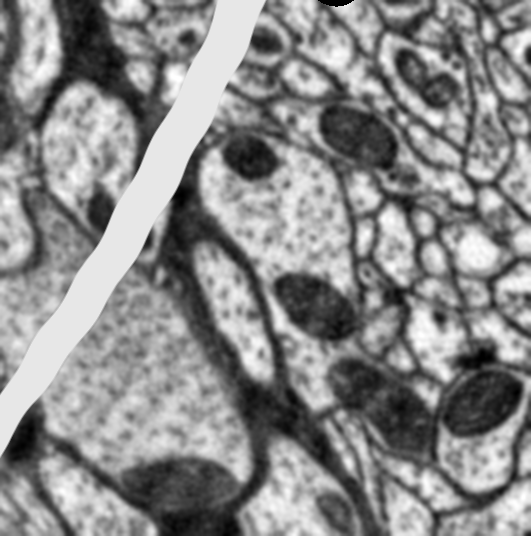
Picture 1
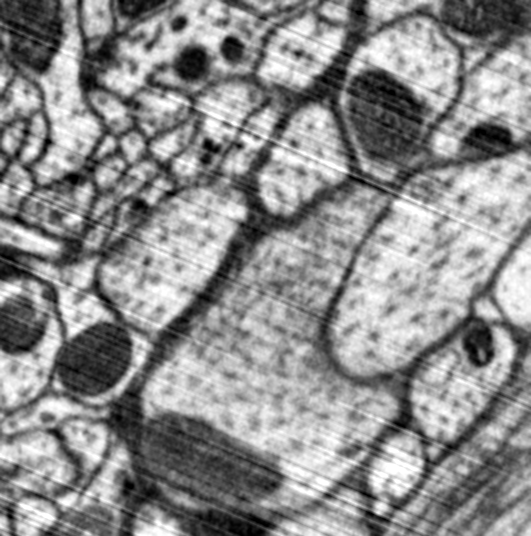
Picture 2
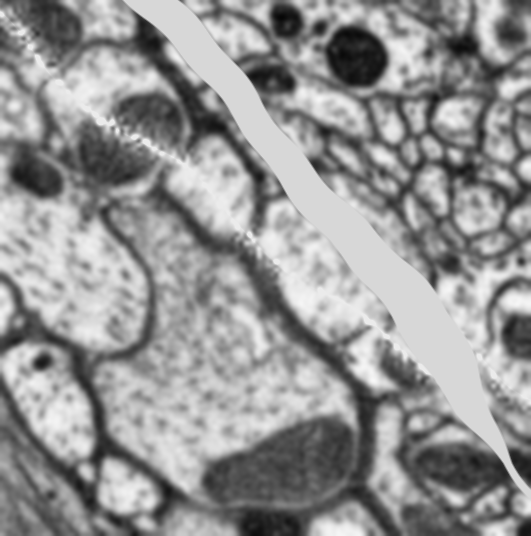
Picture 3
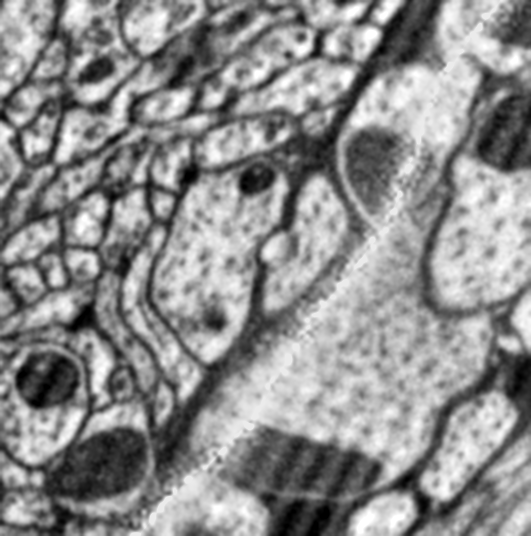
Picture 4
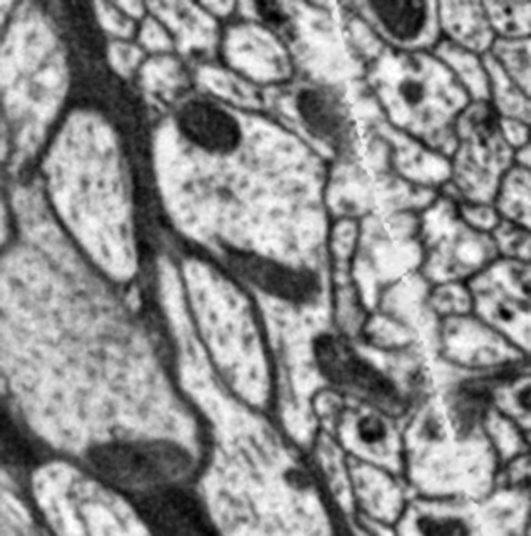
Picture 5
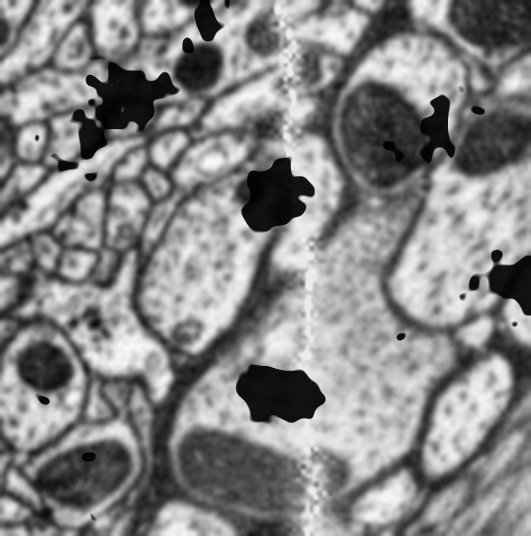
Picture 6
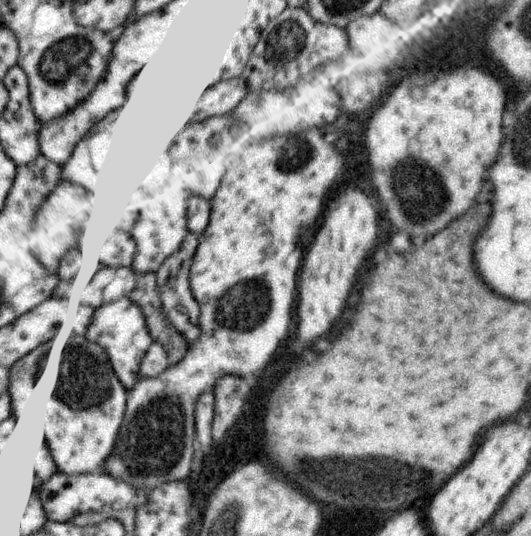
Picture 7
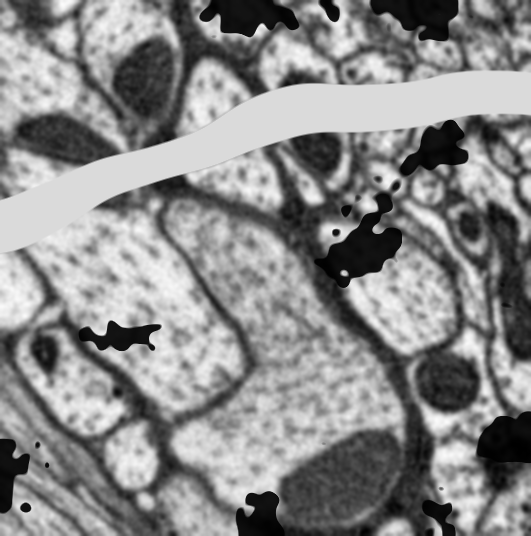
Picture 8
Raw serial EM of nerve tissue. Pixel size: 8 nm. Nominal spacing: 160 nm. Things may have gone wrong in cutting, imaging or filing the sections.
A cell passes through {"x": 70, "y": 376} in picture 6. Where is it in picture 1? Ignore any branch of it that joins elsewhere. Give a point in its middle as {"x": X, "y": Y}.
{"x": 484, "y": 411}

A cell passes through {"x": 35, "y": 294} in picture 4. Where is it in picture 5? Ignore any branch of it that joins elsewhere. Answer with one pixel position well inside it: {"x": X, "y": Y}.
{"x": 471, "y": 251}

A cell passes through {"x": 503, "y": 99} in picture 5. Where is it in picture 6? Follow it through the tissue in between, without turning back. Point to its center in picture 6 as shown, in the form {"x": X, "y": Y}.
{"x": 76, "y": 52}

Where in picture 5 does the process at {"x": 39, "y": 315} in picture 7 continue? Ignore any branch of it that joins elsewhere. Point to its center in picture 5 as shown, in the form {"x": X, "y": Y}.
{"x": 468, "y": 342}

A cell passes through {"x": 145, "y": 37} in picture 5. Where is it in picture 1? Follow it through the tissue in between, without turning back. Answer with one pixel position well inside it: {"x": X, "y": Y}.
{"x": 260, "y": 41}

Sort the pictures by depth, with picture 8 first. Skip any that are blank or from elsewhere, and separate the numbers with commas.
8, 2, 3, 6, 4, 7, 1, 5

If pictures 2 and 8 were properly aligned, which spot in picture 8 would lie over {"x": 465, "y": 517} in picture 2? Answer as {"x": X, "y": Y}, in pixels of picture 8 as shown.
{"x": 67, "y": 528}

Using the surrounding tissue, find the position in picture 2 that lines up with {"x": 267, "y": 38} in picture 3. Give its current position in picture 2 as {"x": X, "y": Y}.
{"x": 282, "y": 43}

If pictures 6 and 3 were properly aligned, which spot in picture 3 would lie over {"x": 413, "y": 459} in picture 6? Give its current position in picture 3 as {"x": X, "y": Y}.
{"x": 102, "y": 470}

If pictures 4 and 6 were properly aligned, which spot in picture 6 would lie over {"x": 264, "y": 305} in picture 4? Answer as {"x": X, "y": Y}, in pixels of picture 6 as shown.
{"x": 270, "y": 305}

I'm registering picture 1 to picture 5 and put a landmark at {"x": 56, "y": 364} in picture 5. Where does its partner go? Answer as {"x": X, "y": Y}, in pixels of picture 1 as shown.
{"x": 73, "y": 379}

